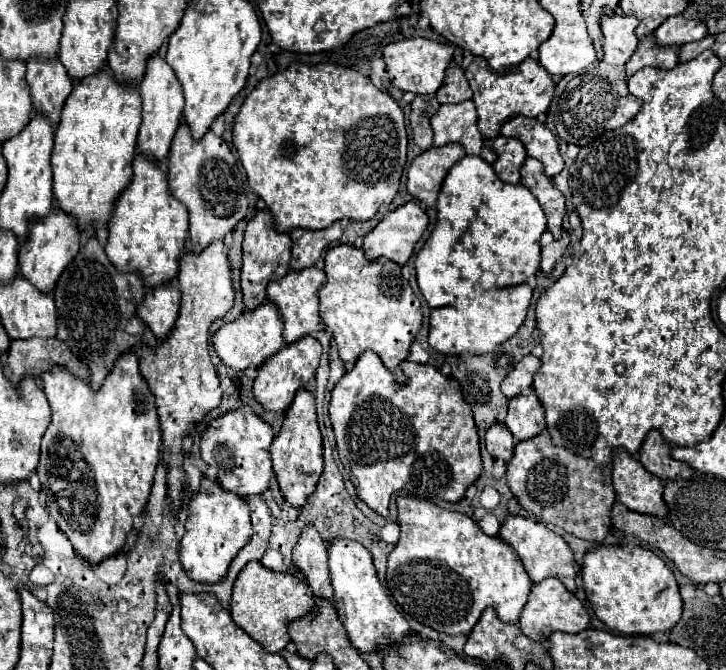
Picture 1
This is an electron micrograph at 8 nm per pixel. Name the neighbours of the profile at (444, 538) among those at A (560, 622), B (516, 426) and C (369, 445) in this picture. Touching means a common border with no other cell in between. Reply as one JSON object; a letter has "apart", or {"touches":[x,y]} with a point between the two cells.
{"A":{"touches":[524,603]},"B":"apart","C":{"touches":[419,498]}}

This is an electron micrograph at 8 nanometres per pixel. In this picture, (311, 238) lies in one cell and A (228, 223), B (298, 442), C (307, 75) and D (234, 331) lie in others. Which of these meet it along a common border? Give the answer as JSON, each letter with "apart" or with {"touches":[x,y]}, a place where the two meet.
{"A":"apart","B":"apart","C":{"touches":[313,229]},"D":"apart"}

